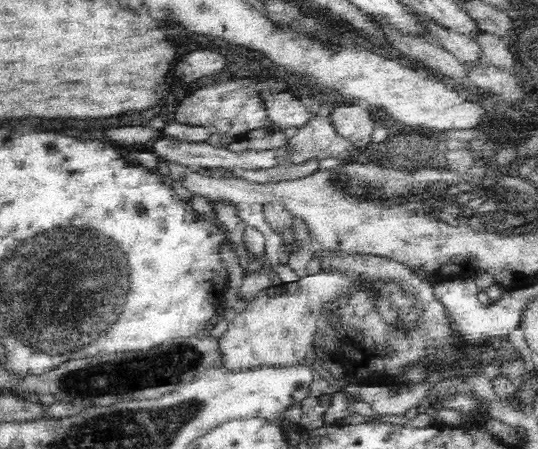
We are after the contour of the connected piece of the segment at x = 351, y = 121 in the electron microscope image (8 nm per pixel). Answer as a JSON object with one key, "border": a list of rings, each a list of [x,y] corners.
{"border":[[[358,101],[358,104],[342,106],[332,105],[328,113],[335,135],[343,137],[353,147],[369,145],[369,137],[378,123],[371,118],[365,102]]]}

